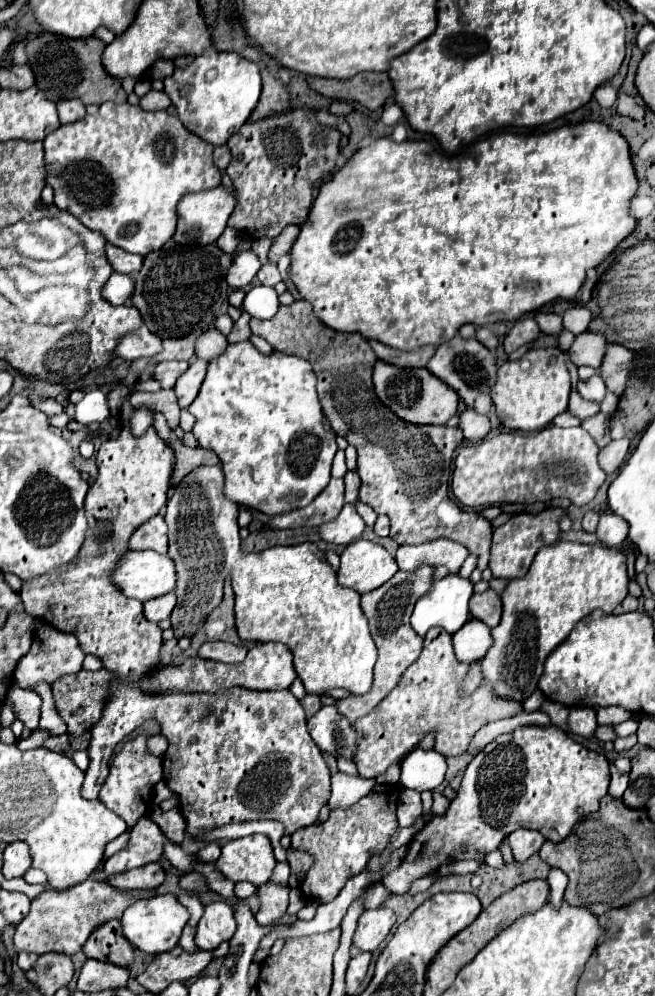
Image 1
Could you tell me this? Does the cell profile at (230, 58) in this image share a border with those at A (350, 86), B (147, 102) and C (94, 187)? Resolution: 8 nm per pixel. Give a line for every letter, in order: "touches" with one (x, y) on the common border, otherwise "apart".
A: apart
B: touches (167, 95)
C: touches (193, 132)

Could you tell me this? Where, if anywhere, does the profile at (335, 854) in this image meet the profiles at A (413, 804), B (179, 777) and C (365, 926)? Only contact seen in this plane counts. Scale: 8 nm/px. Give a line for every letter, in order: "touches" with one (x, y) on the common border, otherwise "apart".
A: touches (396, 808)
B: touches (302, 827)
C: apart

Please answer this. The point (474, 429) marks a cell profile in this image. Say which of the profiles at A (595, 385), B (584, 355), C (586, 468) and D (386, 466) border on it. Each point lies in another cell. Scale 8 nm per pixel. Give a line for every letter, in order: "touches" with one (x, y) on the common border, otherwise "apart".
A: apart
B: apart
C: touches (481, 439)
D: touches (461, 431)

